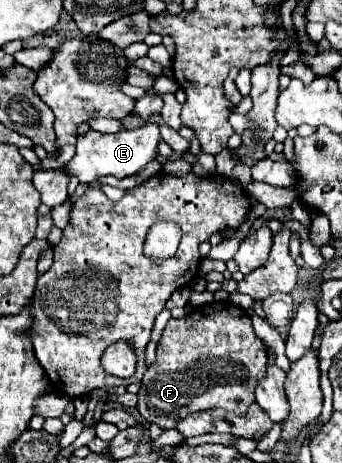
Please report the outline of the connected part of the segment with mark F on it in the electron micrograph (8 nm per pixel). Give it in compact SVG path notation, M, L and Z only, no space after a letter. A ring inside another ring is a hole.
M213 301L195 307L183 319L169 321L157 347L157 359L145 371L145 377L141 381L137 409L149 423L155 423L163 429L173 429L181 419L203 409L223 409L227 413L243 417L249 405L255 401L255 389L263 379L263 373L267 373L267 349L263 341L253 333L247 311L229 301L223 303Z

